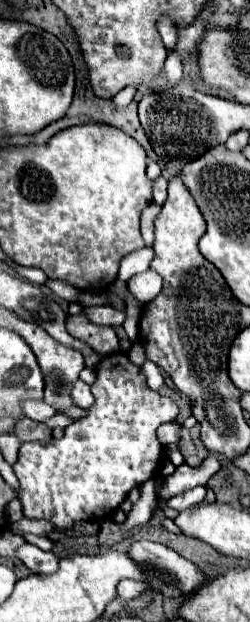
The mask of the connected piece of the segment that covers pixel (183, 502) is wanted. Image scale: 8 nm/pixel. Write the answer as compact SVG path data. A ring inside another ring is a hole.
M197 486L197 488L193 488L193 490L187 490L187 492L179 494L179 496L169 498L169 500L167 500L167 506L169 506L169 508L175 508L177 512L181 512L181 510L187 510L187 508L191 508L191 506L201 504L203 498L205 498L205 486Z

